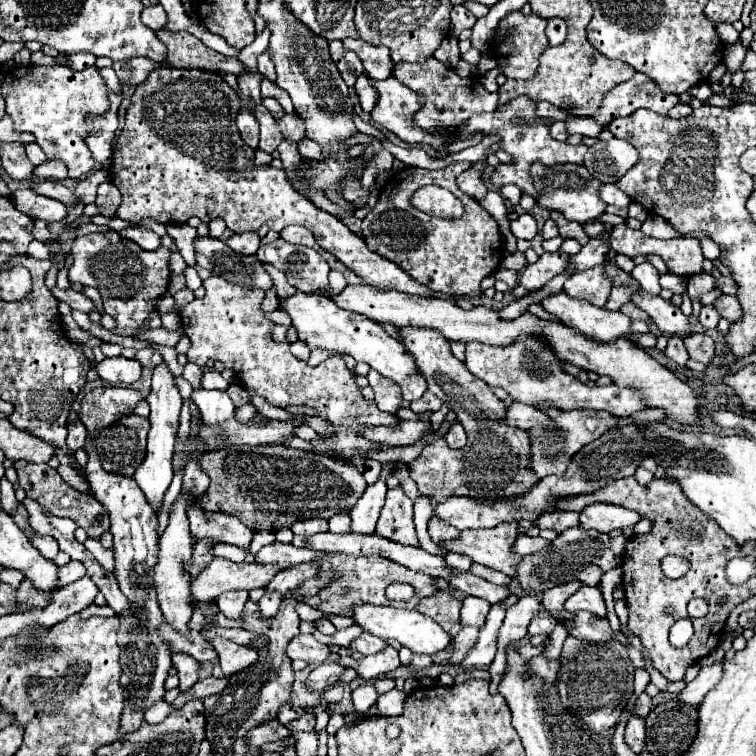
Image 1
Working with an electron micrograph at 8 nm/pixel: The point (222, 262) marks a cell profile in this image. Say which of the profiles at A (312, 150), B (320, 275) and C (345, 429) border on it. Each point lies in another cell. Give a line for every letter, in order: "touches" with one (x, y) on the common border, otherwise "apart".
A: apart
B: touches (259, 258)
C: touches (237, 283)

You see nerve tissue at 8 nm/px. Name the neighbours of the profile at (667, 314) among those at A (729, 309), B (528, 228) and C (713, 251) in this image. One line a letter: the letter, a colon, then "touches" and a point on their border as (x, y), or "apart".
A: apart
B: apart
C: apart

